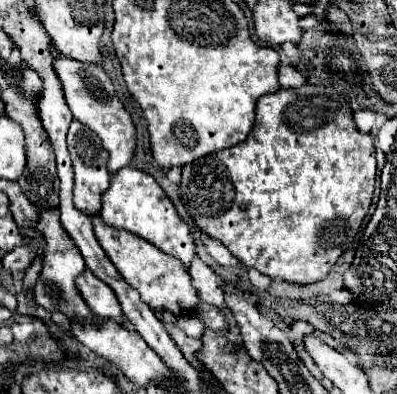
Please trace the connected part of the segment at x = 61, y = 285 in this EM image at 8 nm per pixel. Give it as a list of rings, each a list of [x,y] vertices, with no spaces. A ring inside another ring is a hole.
[[[40,211],[40,219],[38,219],[36,227],[44,239],[44,251],[42,251],[40,277],[38,277],[36,285],[30,289],[32,299],[50,313],[52,311],[64,313],[70,321],[74,321],[74,317],[90,317],[90,321],[96,321],[92,309],[86,305],[86,301],[78,293],[76,277],[86,271],[86,265],[84,265],[84,259],[82,259],[78,247],[74,245],[74,241],[70,237],[66,237],[66,231],[62,229],[60,213],[58,211]]]

